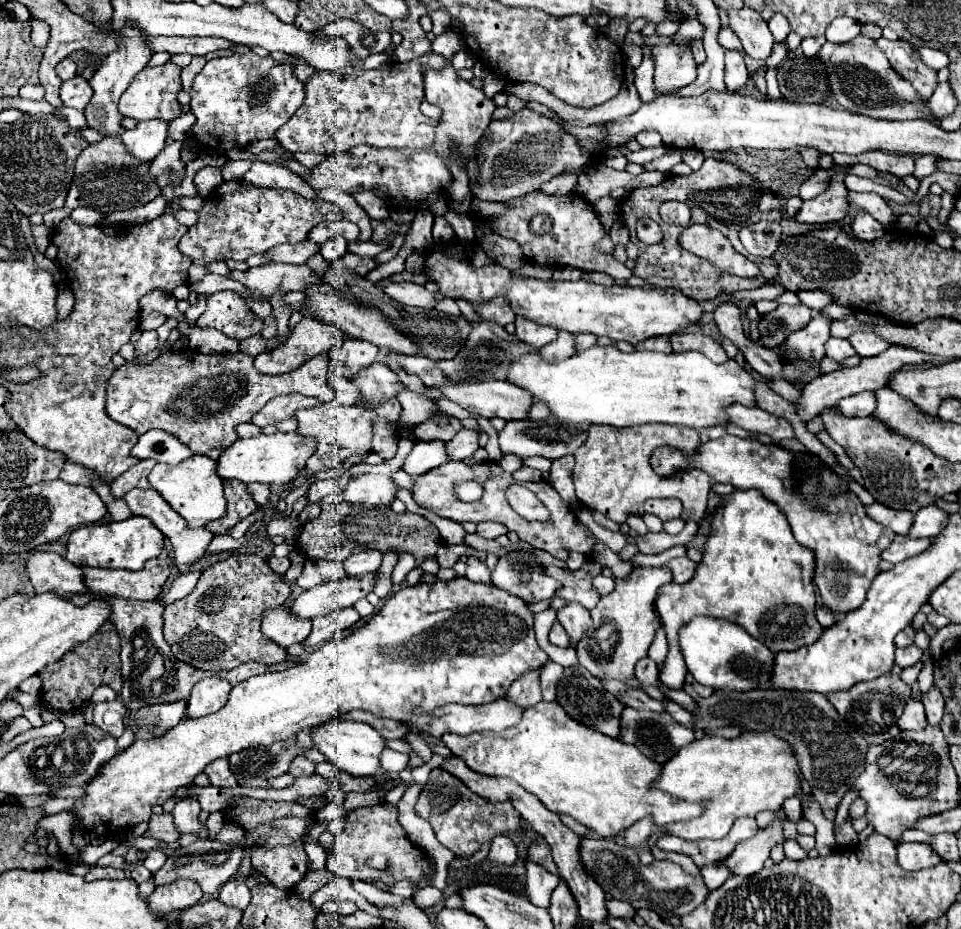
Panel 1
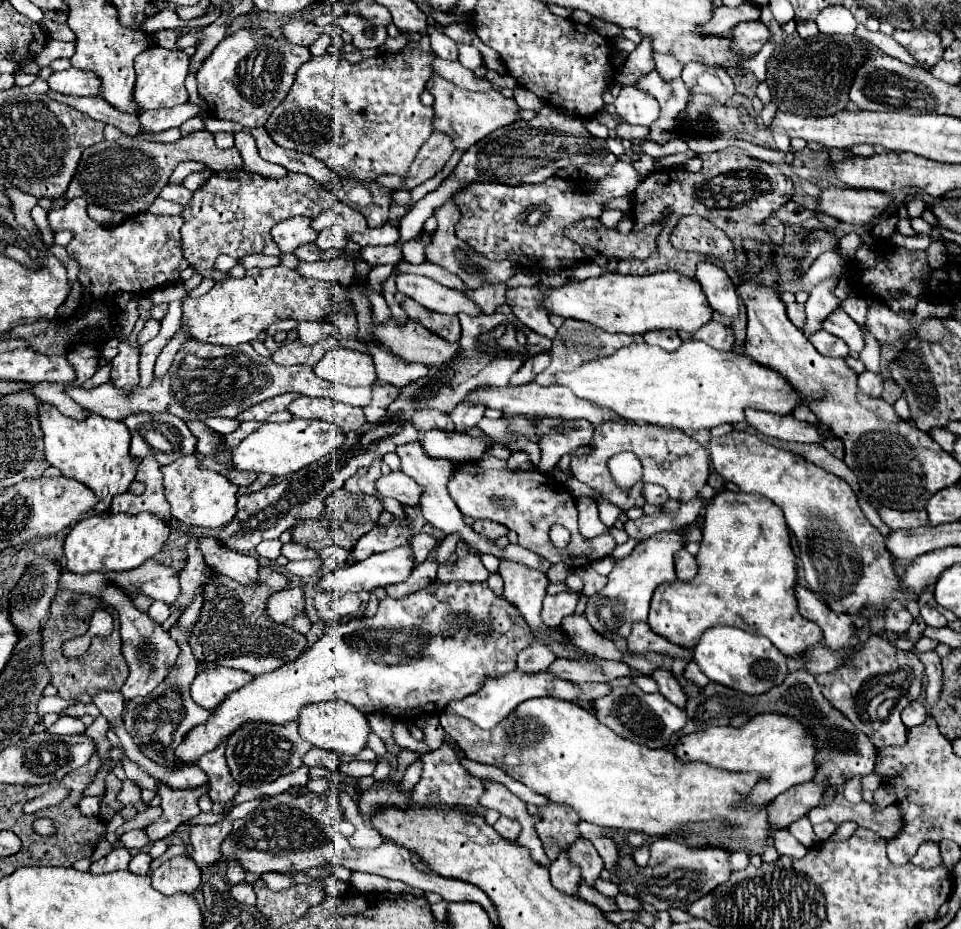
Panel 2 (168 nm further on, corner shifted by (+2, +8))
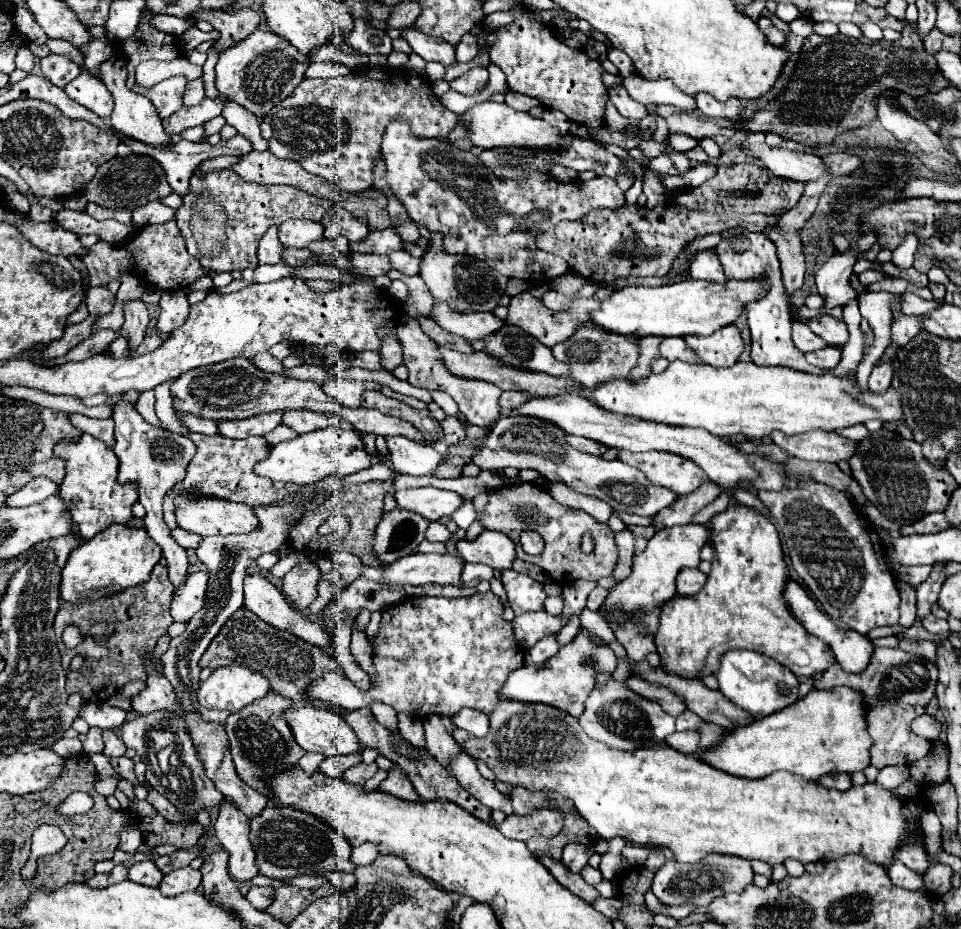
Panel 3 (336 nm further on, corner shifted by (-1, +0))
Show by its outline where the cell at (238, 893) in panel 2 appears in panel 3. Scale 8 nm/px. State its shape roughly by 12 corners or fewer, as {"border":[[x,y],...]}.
{"border":[[252,886],[246,894],[256,910],[266,910],[274,900],[274,888]]}

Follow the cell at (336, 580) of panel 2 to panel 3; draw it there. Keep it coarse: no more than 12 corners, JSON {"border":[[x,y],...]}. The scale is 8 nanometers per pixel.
{"border":[[456,554],[402,556],[384,570],[388,586],[454,584]]}

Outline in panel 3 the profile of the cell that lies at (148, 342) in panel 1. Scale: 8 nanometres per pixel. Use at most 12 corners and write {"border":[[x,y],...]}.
{"border":[[162,334],[144,336],[134,350],[136,356],[156,350],[164,340]]}

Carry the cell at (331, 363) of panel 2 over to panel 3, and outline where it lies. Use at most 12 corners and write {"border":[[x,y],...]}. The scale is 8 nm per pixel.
{"border":[[332,378],[322,386],[342,408],[358,408],[364,384]]}

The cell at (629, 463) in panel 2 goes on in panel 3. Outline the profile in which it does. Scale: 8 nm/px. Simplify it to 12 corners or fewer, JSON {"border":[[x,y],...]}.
{"border":[[500,416],[472,462],[538,470],[616,512],[678,498],[638,468],[572,448],[564,430]]}

